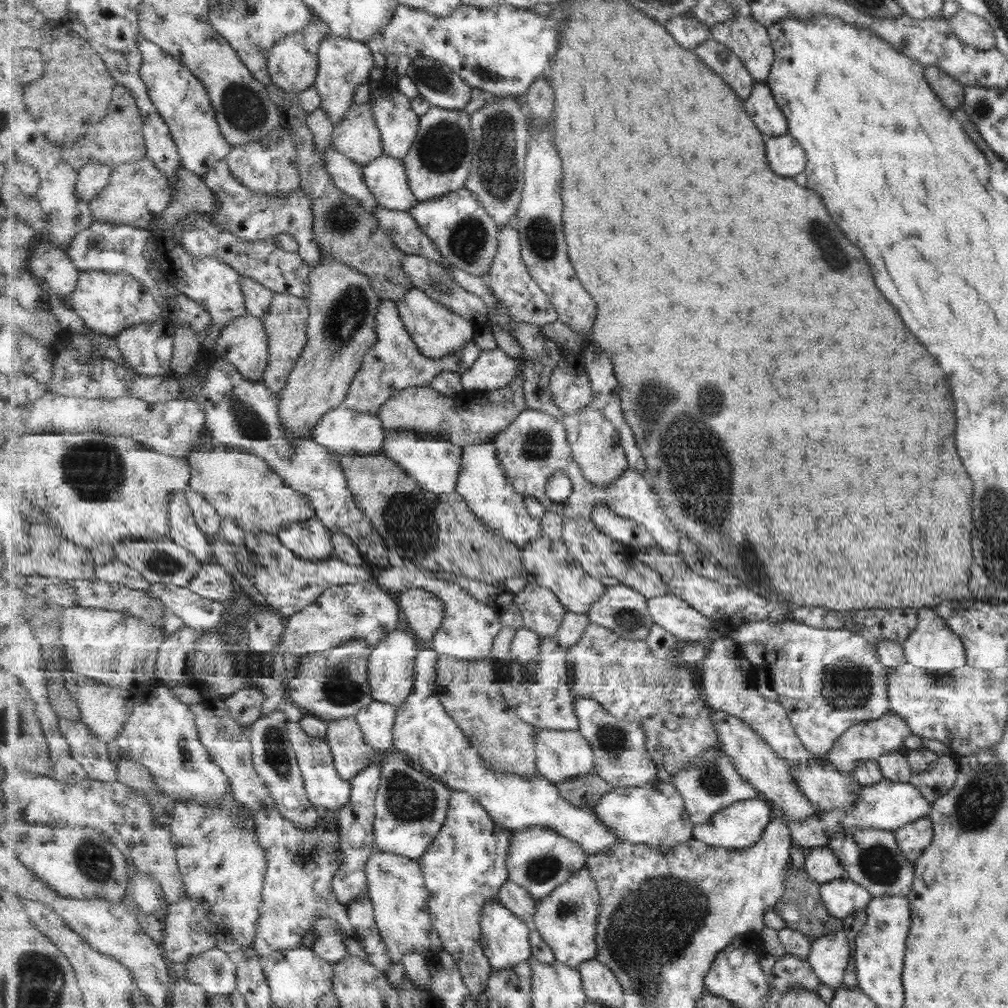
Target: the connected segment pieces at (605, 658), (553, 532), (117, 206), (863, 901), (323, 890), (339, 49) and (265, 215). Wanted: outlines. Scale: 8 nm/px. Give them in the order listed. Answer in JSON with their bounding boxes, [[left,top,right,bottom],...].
[[568,622,721,775],[523,511,608,614],[90,157,173,229],[818,877,871,919],[251,808,392,972],[315,33,376,125],[203,160,323,268]]

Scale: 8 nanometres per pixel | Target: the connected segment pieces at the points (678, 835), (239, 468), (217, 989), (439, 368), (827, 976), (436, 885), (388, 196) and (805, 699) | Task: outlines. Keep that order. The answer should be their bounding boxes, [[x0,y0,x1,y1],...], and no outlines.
[[591,780,694,851],[187,444,317,534],[177,948,237,995],[343,299,482,415],[804,930,851,989],[419,790,513,994],[364,154,418,211],[724,619,890,758]]

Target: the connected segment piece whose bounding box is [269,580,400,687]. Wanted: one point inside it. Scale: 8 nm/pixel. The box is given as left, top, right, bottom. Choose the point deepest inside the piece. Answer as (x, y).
(364, 611)

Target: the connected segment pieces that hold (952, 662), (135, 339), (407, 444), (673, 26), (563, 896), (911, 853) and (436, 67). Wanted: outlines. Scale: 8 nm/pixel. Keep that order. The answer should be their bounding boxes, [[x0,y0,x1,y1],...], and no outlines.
[[901,606,966,674],[116,317,176,376],[384,430,463,494],[657,15,712,50],[535,866,601,968],[891,816,932,863],[406,58,472,111]]

